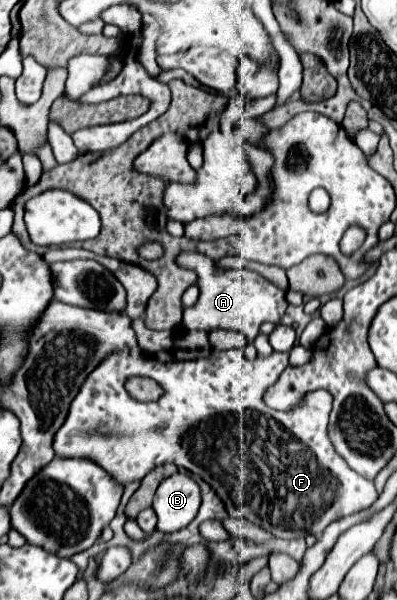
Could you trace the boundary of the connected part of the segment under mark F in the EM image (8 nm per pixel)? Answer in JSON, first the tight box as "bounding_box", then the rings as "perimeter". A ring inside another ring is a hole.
{"bounding_box":[53,347,377,539],"perimeter":[[[139,347],[131,349],[131,351],[113,351],[109,353],[85,379],[85,383],[81,385],[77,397],[73,399],[71,403],[71,409],[69,409],[69,415],[63,423],[63,427],[57,431],[55,435],[55,441],[53,441],[53,449],[57,453],[57,457],[77,457],[77,459],[91,459],[93,463],[97,463],[99,467],[103,467],[113,479],[117,479],[117,483],[121,483],[123,487],[127,487],[129,483],[133,481],[141,481],[151,469],[155,469],[157,465],[163,465],[163,463],[175,463],[177,467],[185,467],[187,471],[199,475],[203,481],[207,481],[215,493],[221,497],[221,501],[225,503],[227,511],[231,517],[245,517],[249,519],[251,523],[257,523],[259,527],[271,531],[275,537],[279,539],[295,539],[295,537],[305,537],[305,535],[321,535],[323,529],[335,521],[335,519],[341,519],[345,515],[351,515],[355,511],[361,511],[369,505],[375,503],[377,499],[377,491],[375,491],[375,485],[371,481],[367,481],[365,477],[361,477],[359,473],[355,473],[333,449],[333,445],[329,443],[329,437],[327,437],[327,419],[329,419],[329,411],[331,411],[331,393],[319,389],[319,391],[313,391],[313,393],[307,393],[291,411],[277,411],[277,409],[271,409],[265,405],[263,401],[263,395],[267,393],[267,389],[271,385],[275,385],[275,381],[279,379],[279,375],[283,373],[283,369],[289,366],[289,352],[273,352],[269,357],[263,357],[263,359],[255,359],[255,361],[247,361],[245,355],[239,351],[239,349],[229,349],[229,351],[217,351],[217,349],[199,349],[199,351],[185,351],[185,349],[169,349],[169,351],[159,351],[157,355],[147,355],[143,351],[139,351]],[[129,373],[133,375],[141,375],[141,377],[151,377],[155,379],[161,387],[165,387],[165,395],[157,401],[151,401],[151,403],[139,403],[135,401],[123,387],[125,379],[129,377]]]}

